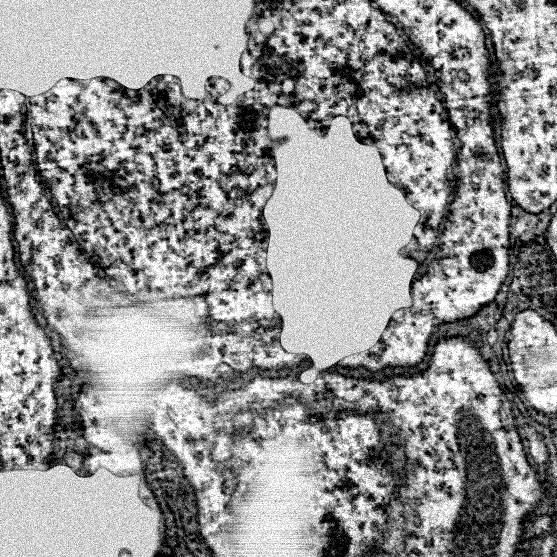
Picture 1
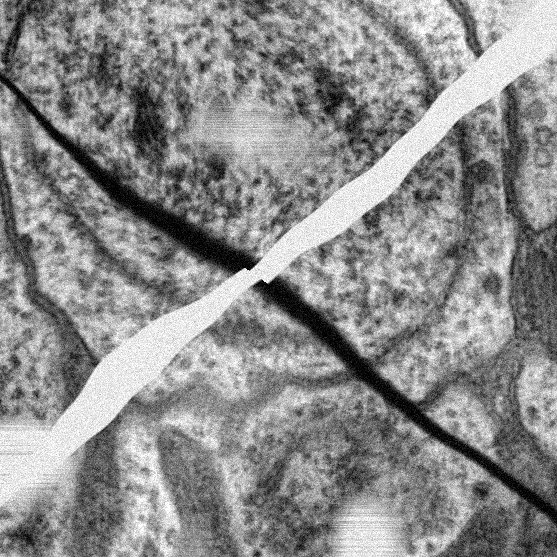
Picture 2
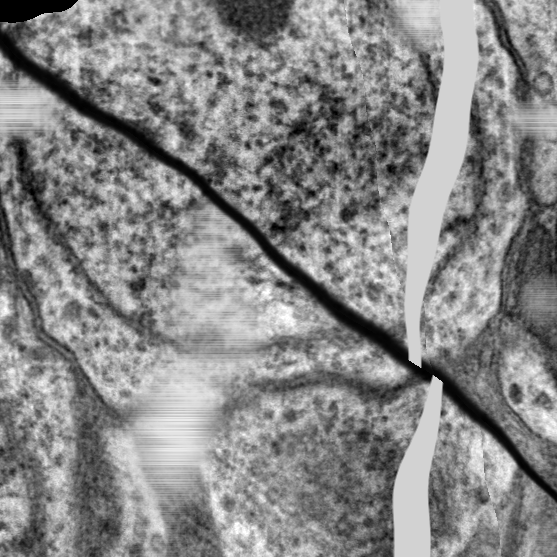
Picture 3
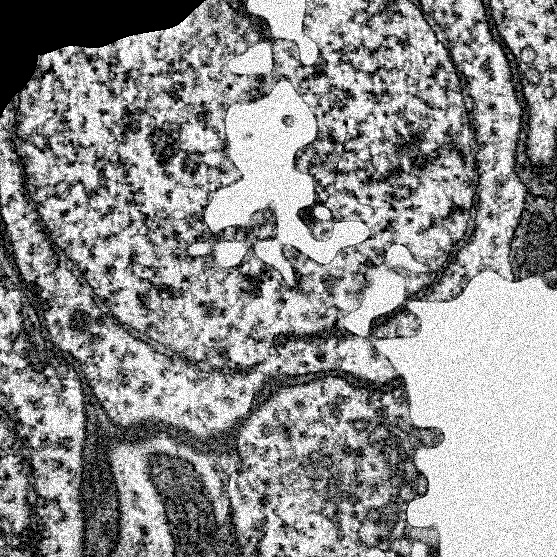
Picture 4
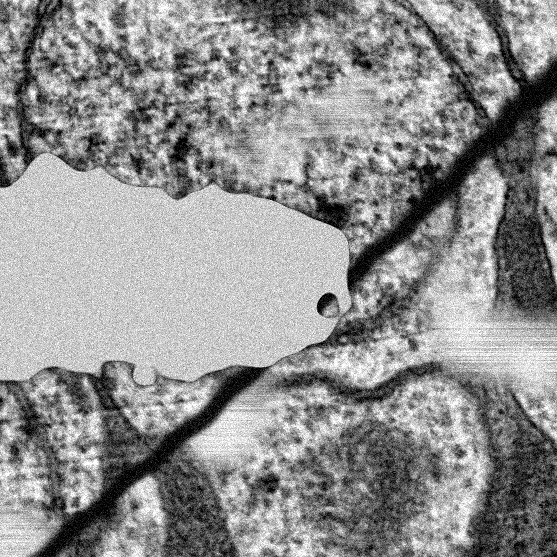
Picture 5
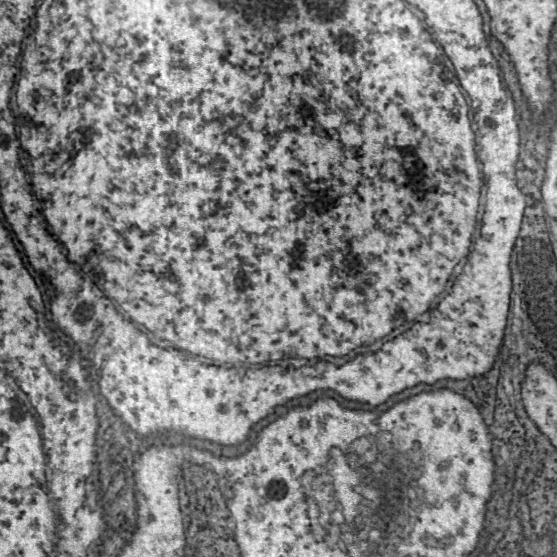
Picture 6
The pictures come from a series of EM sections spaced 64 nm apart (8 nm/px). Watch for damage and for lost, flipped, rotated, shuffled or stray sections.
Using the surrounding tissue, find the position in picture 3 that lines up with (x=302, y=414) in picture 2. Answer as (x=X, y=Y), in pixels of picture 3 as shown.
(x=272, y=417)

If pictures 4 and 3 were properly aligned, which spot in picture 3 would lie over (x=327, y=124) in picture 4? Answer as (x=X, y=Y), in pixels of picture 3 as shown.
(x=315, y=132)

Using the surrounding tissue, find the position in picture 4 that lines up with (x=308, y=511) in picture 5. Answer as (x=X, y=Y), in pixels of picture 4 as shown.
(x=318, y=505)

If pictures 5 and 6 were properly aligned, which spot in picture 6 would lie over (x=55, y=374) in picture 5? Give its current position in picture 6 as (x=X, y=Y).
(x=45, y=364)

